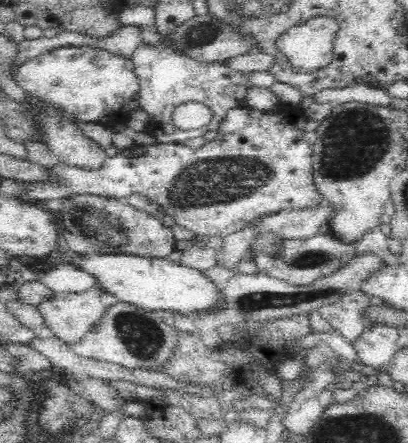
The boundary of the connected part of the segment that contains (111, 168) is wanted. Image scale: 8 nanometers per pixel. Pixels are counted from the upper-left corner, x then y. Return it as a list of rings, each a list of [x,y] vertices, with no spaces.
[[[278,103],[272,110],[249,109],[248,126],[240,132],[227,134],[220,132],[212,141],[200,148],[189,147],[181,143],[157,143],[146,145],[143,156],[128,156],[125,153],[105,158],[100,169],[85,170],[58,163],[52,171],[59,175],[59,183],[27,183],[19,196],[30,201],[43,202],[52,199],[71,199],[76,195],[98,195],[120,199],[130,194],[144,194],[157,202],[165,215],[171,216],[176,224],[192,230],[200,236],[225,237],[242,230],[248,220],[271,215],[284,209],[302,209],[318,206],[324,201],[316,188],[313,176],[313,150],[304,138],[308,118],[305,107]]]

